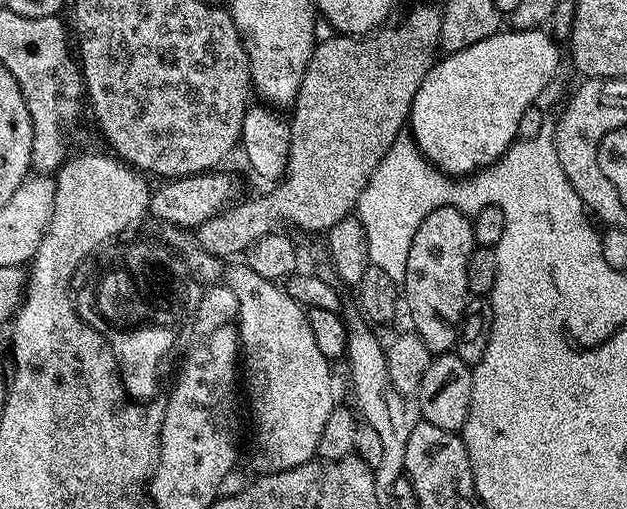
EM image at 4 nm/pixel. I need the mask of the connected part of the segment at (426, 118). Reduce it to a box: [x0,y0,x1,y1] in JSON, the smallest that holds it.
[408,28,564,176]

